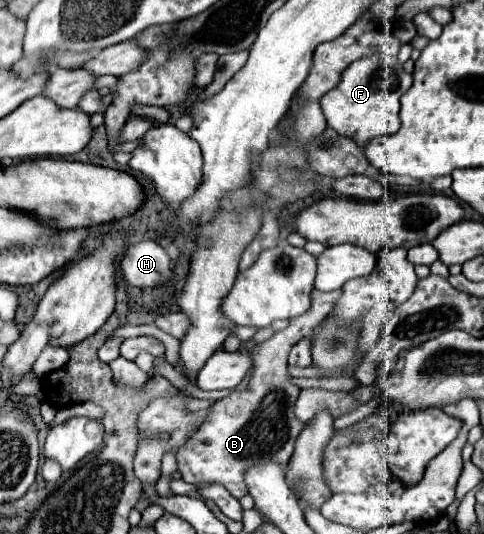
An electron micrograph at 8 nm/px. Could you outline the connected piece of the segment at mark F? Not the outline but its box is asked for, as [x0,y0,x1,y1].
[320,53,412,145]

